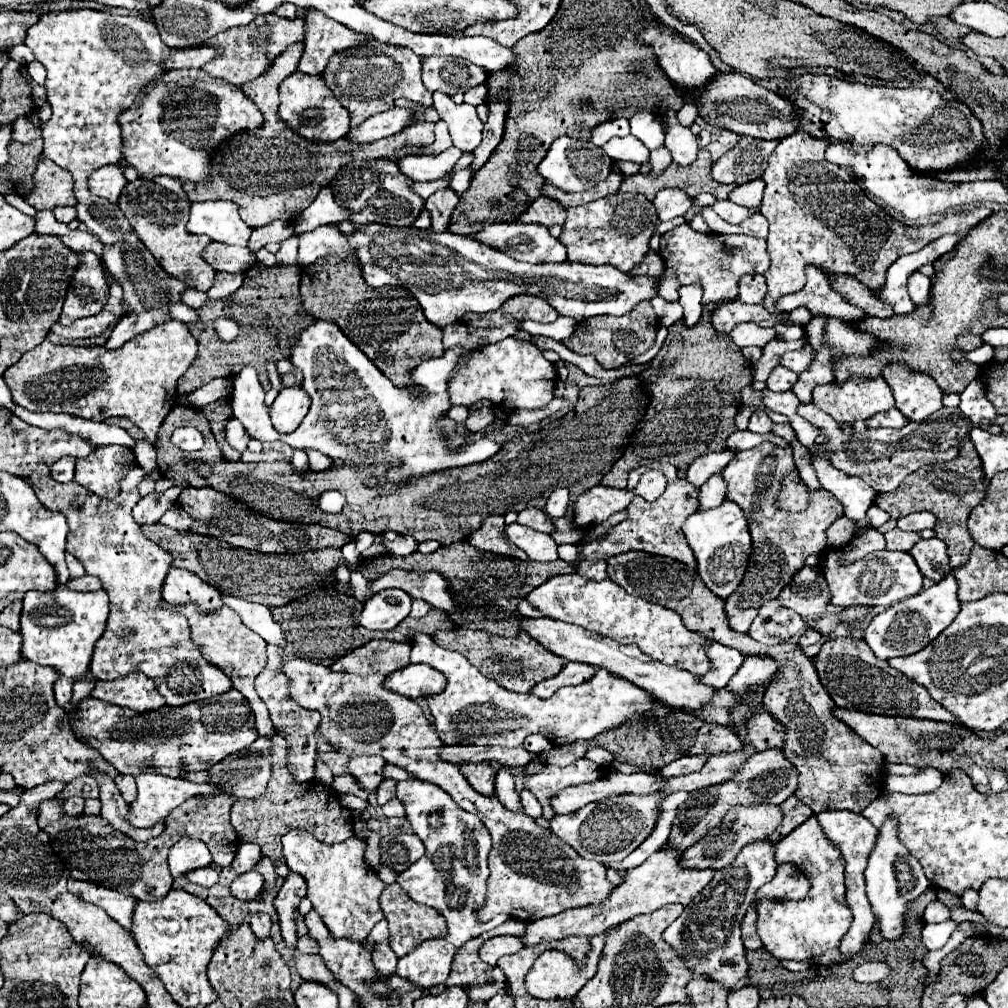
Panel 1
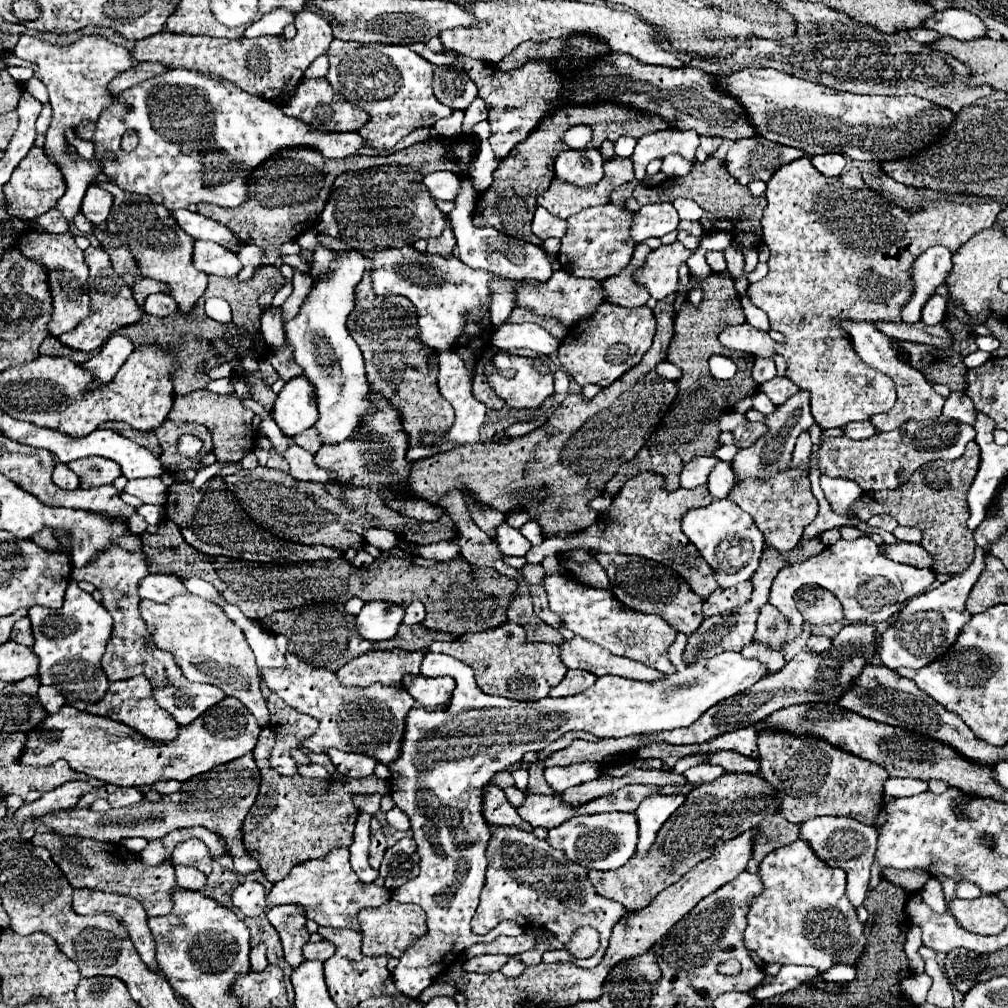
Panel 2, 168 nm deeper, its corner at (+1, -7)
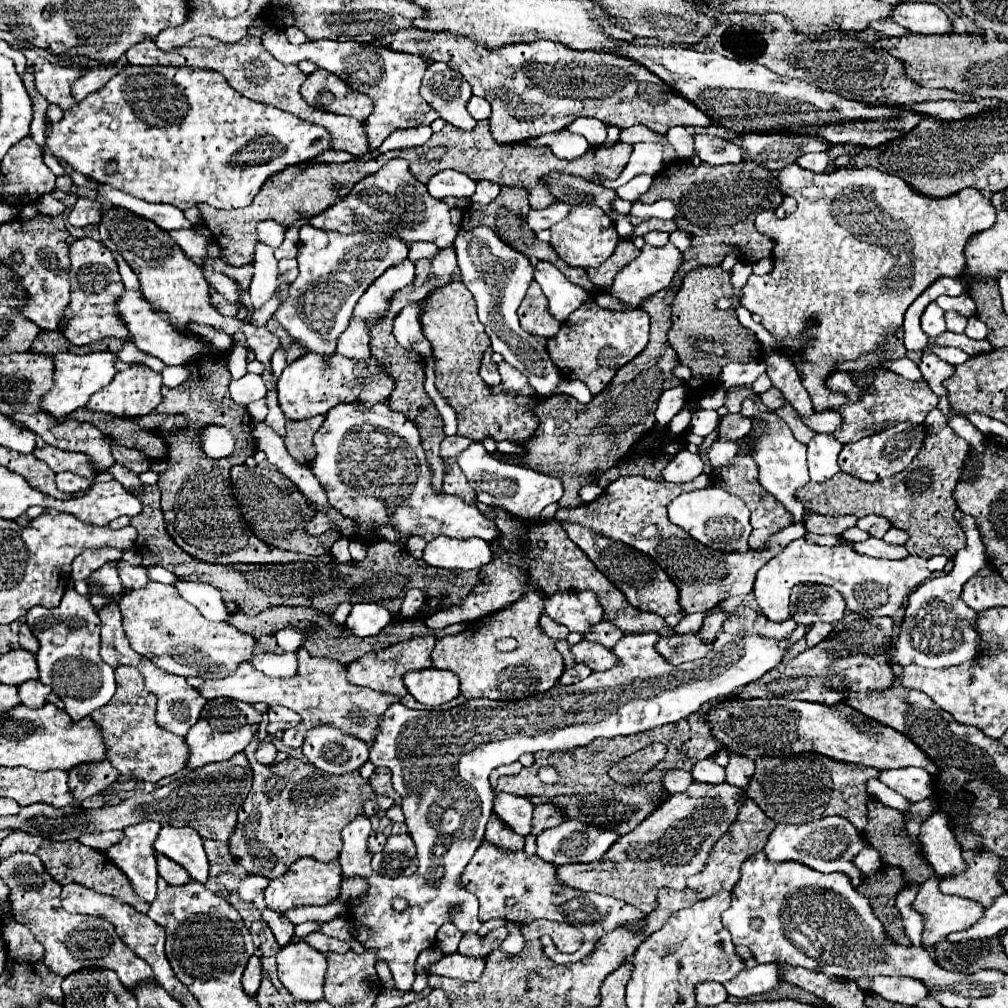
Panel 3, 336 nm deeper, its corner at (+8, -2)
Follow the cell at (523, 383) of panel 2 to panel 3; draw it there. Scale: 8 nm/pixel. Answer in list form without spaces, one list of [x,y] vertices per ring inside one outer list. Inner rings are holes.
[[[505,361],[499,363],[499,373],[501,373],[501,385],[509,393],[517,393],[519,389],[523,389],[527,385],[527,377]]]

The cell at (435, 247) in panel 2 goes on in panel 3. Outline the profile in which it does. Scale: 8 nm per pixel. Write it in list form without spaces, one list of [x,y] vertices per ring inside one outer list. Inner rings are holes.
[[[441,249],[439,255],[433,261],[433,267],[437,267],[437,285],[443,287],[455,279],[459,279],[459,267],[457,267],[457,257],[455,251],[451,249]]]

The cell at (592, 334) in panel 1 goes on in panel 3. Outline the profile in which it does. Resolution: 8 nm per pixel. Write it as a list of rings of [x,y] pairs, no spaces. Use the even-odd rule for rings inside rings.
[[[587,299],[577,311],[573,311],[555,337],[547,339],[547,351],[565,379],[579,379],[589,387],[593,395],[601,393],[615,373],[639,355],[649,343],[649,315],[643,309],[633,311],[609,311]]]

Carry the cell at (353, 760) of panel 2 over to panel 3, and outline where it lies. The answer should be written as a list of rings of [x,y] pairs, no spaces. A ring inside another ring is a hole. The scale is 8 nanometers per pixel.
[[[317,725],[307,731],[301,749],[311,765],[335,775],[357,771],[369,759],[365,741],[357,741],[357,737],[329,725]]]

